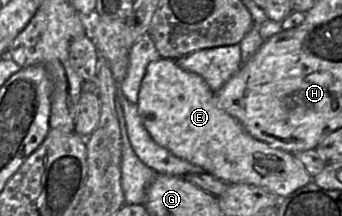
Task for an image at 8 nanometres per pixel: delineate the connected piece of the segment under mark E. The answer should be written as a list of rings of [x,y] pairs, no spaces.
[[[160,58],[149,63],[136,105],[144,127],[158,145],[228,184],[261,187],[284,199],[314,182],[293,154],[253,138],[237,119],[219,107],[216,93],[206,81],[182,69],[176,60]]]

